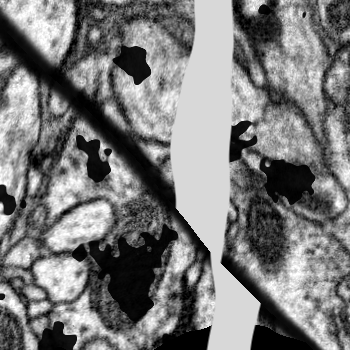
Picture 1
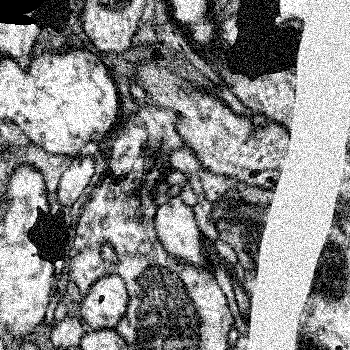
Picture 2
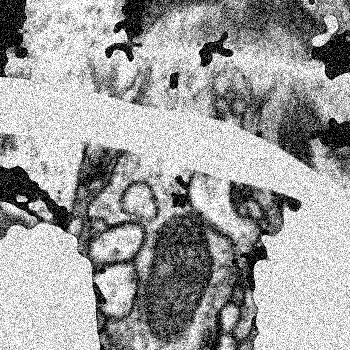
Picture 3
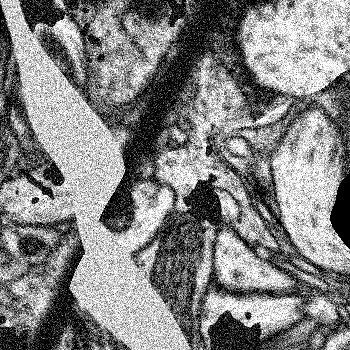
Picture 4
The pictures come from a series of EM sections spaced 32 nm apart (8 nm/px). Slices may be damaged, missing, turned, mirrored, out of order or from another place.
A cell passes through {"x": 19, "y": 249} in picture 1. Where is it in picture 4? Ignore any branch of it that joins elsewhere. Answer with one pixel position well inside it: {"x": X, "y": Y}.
{"x": 321, "y": 311}

